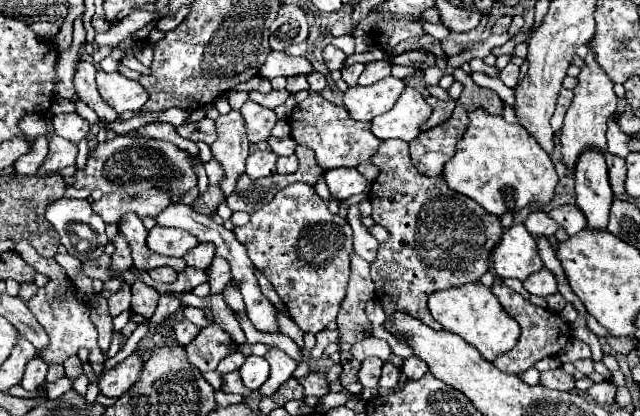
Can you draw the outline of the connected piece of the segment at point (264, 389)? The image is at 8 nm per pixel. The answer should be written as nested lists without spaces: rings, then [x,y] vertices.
[[[271,348],[265,356],[265,360],[269,362],[271,370],[269,370],[267,382],[259,388],[259,392],[261,392],[261,396],[271,396],[273,392],[279,390],[279,386],[283,382],[287,382],[293,376],[293,372],[297,368],[297,362],[279,348]]]

